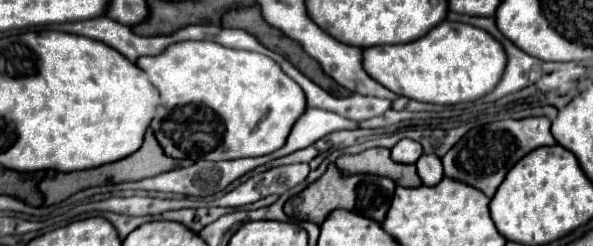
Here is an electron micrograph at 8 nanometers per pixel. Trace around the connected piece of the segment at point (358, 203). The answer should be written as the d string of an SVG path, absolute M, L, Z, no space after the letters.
M329 165L329 169L325 171L323 177L319 177L311 185L307 185L299 195L291 197L285 203L285 213L295 221L311 221L311 223L323 225L323 221L327 219L327 215L331 211L347 209L351 213L357 213L357 215L363 215L367 219L381 223L391 207L393 193L395 193L395 183L387 177L369 175L369 173L345 177L345 175L341 175L341 171L335 165Z

